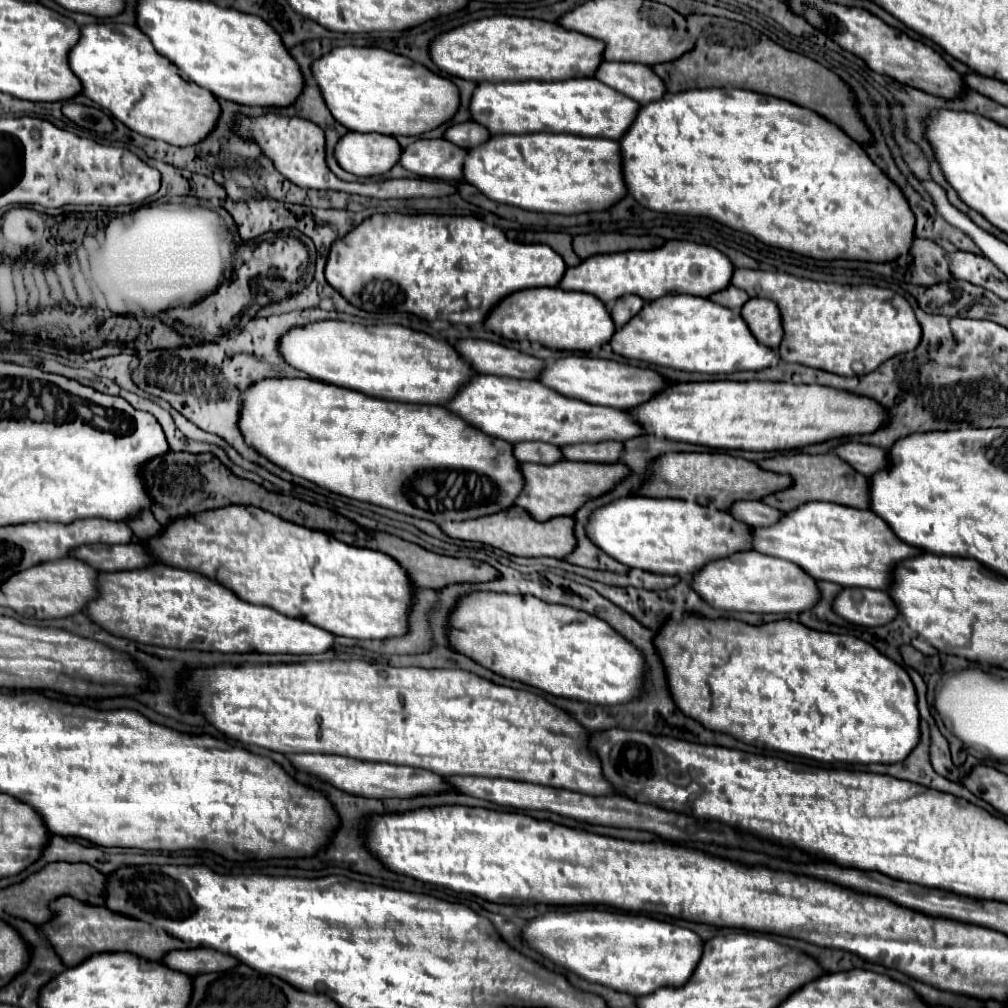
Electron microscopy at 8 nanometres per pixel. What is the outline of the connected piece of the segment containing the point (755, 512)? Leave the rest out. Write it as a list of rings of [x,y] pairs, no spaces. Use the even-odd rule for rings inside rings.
[[[735,501],[731,505],[729,513],[735,519],[739,519],[751,527],[765,527],[765,525],[775,523],[781,517],[781,511],[769,507],[761,501]]]

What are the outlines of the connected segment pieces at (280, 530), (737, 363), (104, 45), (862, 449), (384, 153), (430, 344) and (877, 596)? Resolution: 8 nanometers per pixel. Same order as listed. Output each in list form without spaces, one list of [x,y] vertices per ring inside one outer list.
[[[231,505],[177,519],[159,537],[147,541],[147,547],[165,565],[211,575],[211,579],[221,581],[225,587],[231,587],[231,591],[237,591],[239,597],[251,603],[263,603],[285,615],[305,619],[333,635],[383,641],[409,633],[409,617],[415,605],[417,589],[411,579],[407,581],[403,567],[399,567],[395,559],[373,549],[359,549],[341,543],[327,533],[289,523],[257,507]]]
[[[665,295],[645,303],[635,319],[615,331],[611,337],[611,347],[625,359],[711,375],[761,371],[773,367],[779,359],[771,347],[755,339],[741,313],[719,307],[717,303],[711,303],[711,299],[695,295]]]
[[[81,25],[81,37],[67,53],[67,61],[81,81],[81,93],[135,133],[187,147],[203,141],[217,123],[219,103],[213,93],[193,83],[161,57],[151,41],[133,25]]]
[[[849,441],[849,443],[839,443],[833,453],[837,457],[841,457],[845,463],[849,463],[855,471],[859,471],[861,475],[869,477],[875,471],[879,471],[885,463],[887,451],[881,447],[871,447],[865,443],[857,443],[857,441]]]
[[[345,133],[335,145],[337,163],[357,175],[373,177],[389,171],[399,161],[401,147],[395,137],[381,133]]]
[[[325,319],[291,327],[291,331],[283,333],[279,345],[283,361],[311,379],[403,403],[441,405],[475,373],[447,341],[433,339],[427,333],[403,325],[365,327],[351,321]]]
[[[845,587],[833,599],[833,611],[849,623],[877,627],[889,623],[897,609],[893,601],[879,589]]]

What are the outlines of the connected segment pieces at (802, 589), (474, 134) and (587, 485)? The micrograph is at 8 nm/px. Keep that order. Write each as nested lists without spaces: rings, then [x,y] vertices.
[[[739,551],[731,557],[715,559],[691,577],[691,589],[711,607],[723,611],[749,613],[799,613],[813,607],[819,599],[815,579],[803,573],[797,565],[761,555],[757,551]]]
[[[465,121],[465,123],[457,123],[457,125],[451,125],[445,135],[443,135],[447,141],[463,147],[463,149],[471,149],[475,145],[481,145],[489,139],[489,131],[475,123],[475,121]]]
[[[561,459],[553,465],[521,463],[519,469],[523,475],[523,491],[517,495],[515,505],[523,507],[533,519],[539,521],[559,515],[573,515],[585,501],[609,491],[627,475],[627,467],[623,463],[581,463],[567,459]]]

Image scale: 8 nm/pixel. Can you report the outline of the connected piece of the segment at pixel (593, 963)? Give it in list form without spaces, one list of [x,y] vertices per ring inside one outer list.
[[[603,909],[547,911],[529,919],[519,937],[533,951],[579,977],[629,995],[647,995],[655,987],[687,981],[703,949],[701,939],[689,929],[649,915]]]

